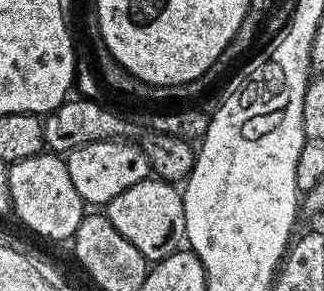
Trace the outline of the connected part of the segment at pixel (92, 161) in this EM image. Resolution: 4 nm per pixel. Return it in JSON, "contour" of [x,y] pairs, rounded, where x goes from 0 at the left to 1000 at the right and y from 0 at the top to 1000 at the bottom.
{"contour":[[[364,478],[293,485],[216,519],[204,557],[213,574],[213,601],[222,636],[256,684],[262,701],[290,711],[324,708],[395,643],[414,639],[432,622],[448,622],[466,598],[463,564],[441,515],[423,495]]]}

